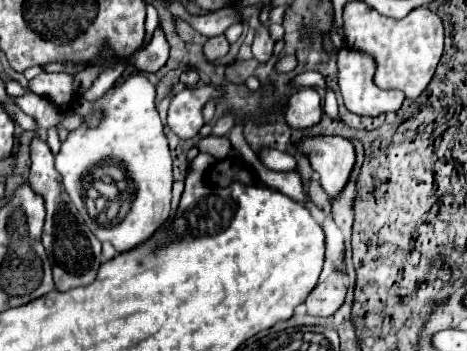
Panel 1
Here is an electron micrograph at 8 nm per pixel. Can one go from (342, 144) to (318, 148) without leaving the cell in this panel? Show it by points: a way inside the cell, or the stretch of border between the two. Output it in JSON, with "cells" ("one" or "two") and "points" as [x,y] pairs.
{"cells":"one","points":[[331,151]]}

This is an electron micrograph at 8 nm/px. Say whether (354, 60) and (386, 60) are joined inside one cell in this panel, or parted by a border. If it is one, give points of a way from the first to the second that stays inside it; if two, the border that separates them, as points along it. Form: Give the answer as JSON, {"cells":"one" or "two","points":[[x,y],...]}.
{"cells":"two","points":[[346,48],[358,49],[359,51],[369,53],[377,64],[374,82],[380,88],[403,91],[407,99]]}

